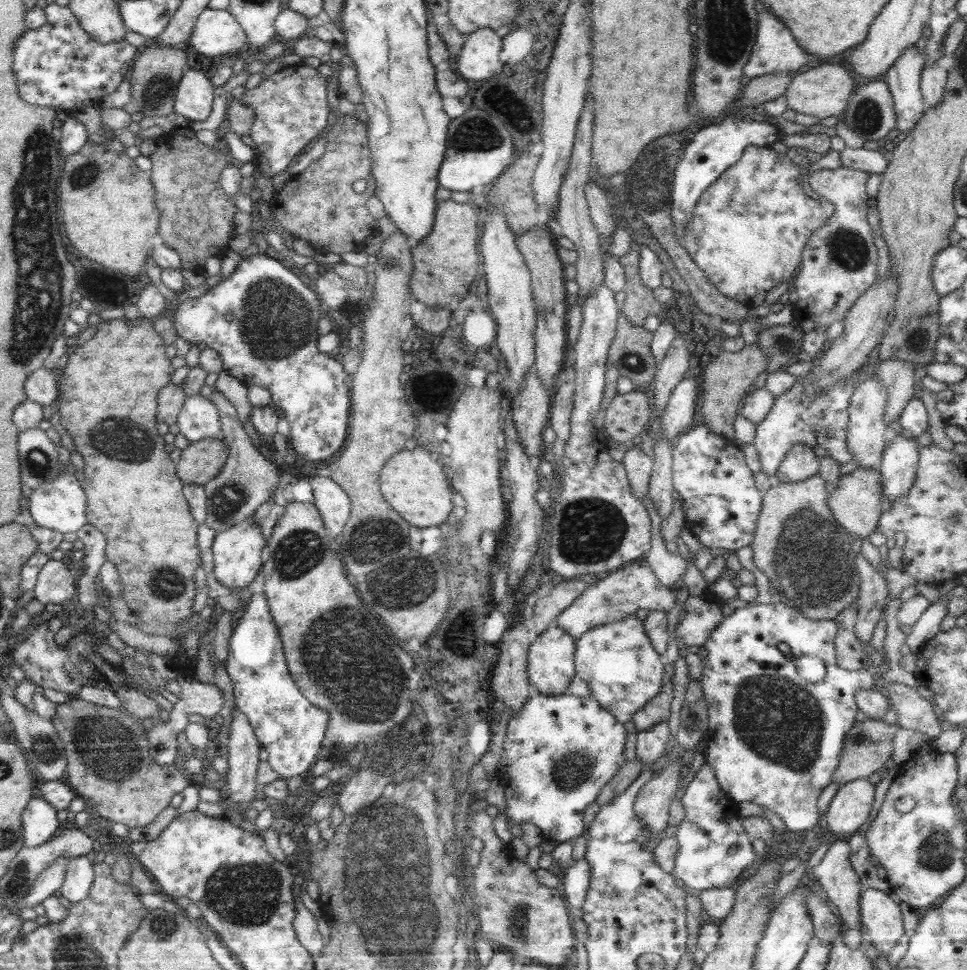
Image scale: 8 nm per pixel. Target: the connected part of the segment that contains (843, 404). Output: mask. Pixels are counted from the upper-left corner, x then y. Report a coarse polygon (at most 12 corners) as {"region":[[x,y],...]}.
{"region":[[811,372],[756,425],[772,482],[792,445],[850,463],[854,383],[820,391]]}

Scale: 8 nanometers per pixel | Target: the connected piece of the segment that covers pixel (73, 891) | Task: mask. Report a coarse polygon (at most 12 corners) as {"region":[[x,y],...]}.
{"region":[[92,856],[69,860],[60,896],[87,898],[94,875]]}

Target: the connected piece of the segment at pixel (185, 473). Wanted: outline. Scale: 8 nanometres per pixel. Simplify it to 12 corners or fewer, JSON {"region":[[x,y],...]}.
{"region":[[217,437],[182,449],[176,476],[205,485],[222,470],[227,444]]}

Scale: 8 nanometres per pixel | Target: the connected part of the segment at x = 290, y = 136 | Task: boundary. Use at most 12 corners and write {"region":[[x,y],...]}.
{"region":[[294,63],[246,89],[252,162],[286,171],[328,126],[326,80]]}

